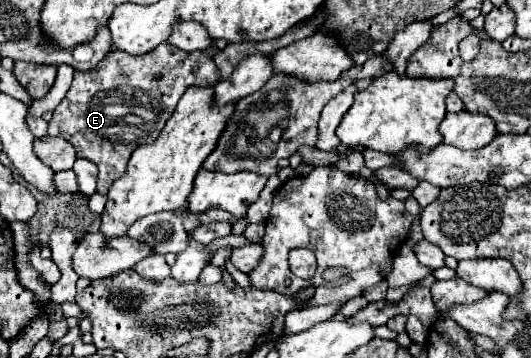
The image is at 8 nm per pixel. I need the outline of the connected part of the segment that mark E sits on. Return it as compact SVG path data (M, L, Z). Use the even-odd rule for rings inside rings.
M168 42L160 44L156 50L152 50L148 54L140 54L140 56L130 56L120 50L112 50L98 64L98 68L94 68L90 72L78 72L78 70L74 72L74 80L72 80L72 86L70 86L64 102L60 102L56 106L54 116L48 122L48 134L62 136L64 140L68 140L74 146L78 158L86 158L98 166L98 170L100 170L98 192L106 194L108 188L112 186L112 182L126 172L130 154L138 146L150 144L160 136L164 124L172 116L184 90L190 86L214 86L220 80L216 70L218 70L216 64L212 66L212 58L206 52L184 52Z

